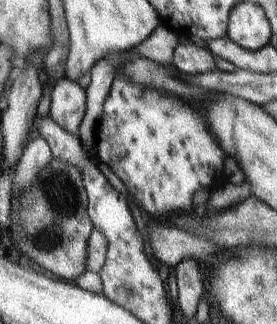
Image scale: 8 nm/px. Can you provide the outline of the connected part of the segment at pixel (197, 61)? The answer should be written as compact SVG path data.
M196 41L193 44L178 45L169 63L180 73L188 76L198 76L210 70L218 70L211 52Z

